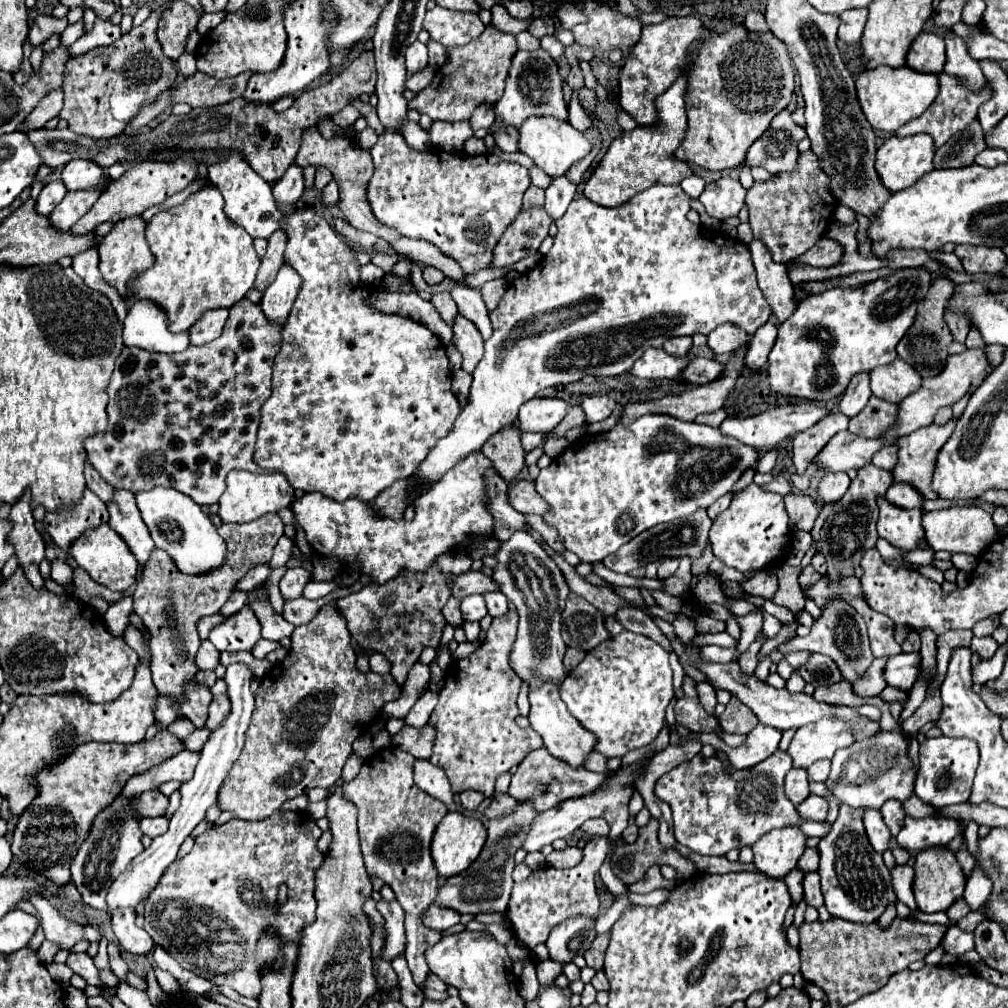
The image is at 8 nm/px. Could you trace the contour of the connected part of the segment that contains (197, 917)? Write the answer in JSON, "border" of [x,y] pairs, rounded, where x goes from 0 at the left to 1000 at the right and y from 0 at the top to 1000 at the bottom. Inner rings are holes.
{"border":[[[275,806],[271,808],[271,812],[259,815],[227,813],[221,819],[203,823],[193,833],[191,843],[184,851],[174,853],[164,863],[154,883],[148,887],[148,893],[144,897],[144,923],[148,925],[152,935],[164,940],[182,960],[188,958],[203,972],[229,978],[239,988],[257,990],[259,958],[255,958],[253,952],[253,937],[257,929],[263,923],[273,923],[279,931],[279,937],[297,937],[301,923],[311,915],[313,865],[320,857],[320,847],[314,843],[316,829],[316,819],[307,810],[293,810],[293,806]],[[279,877],[287,881],[287,893],[279,899],[277,909],[273,909],[275,885]],[[195,915],[205,921],[205,929],[201,929],[201,925],[195,925]]]}

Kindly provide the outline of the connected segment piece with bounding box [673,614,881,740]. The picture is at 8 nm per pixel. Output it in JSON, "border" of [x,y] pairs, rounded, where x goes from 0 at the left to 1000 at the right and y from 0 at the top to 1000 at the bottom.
{"border":[[[674,609],[672,615],[668,617],[668,623],[670,623],[670,631],[674,637],[680,637],[682,643],[680,643],[680,649],[684,651],[686,657],[691,659],[691,665],[695,665],[699,671],[701,671],[701,677],[705,681],[709,681],[709,685],[721,685],[725,687],[727,690],[731,690],[739,700],[743,700],[747,704],[747,708],[753,712],[753,716],[761,718],[761,720],[767,720],[771,724],[781,724],[781,722],[795,722],[803,716],[811,716],[811,712],[814,710],[822,710],[822,708],[830,708],[834,712],[838,712],[840,716],[850,716],[850,734],[856,734],[856,732],[862,732],[866,728],[870,728],[874,724],[872,716],[864,716],[860,712],[854,712],[850,708],[848,702],[842,702],[842,700],[822,700],[822,698],[816,698],[816,696],[811,696],[807,690],[801,690],[799,687],[783,687],[783,685],[771,685],[767,681],[763,681],[761,677],[753,675],[751,671],[747,669],[737,669],[733,659],[731,657],[723,657],[723,659],[707,659],[707,657],[695,657],[695,651],[691,649],[693,643],[688,637],[688,633],[691,631],[689,627],[689,615],[680,611],[680,609]]]}

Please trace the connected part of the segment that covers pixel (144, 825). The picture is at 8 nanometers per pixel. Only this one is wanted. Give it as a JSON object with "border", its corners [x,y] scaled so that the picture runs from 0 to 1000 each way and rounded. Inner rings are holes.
{"border":[[[142,812],[140,813],[140,823],[148,831],[154,831],[154,829],[164,827],[166,819],[168,819],[168,813],[166,812]]]}

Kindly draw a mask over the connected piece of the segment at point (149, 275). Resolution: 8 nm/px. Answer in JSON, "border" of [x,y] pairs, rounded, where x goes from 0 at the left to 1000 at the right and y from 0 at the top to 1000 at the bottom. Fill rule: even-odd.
{"border":[[[211,185],[189,192],[180,204],[154,212],[146,220],[146,240],[150,244],[150,250],[154,252],[154,262],[148,268],[132,272],[132,276],[126,280],[126,292],[120,296],[126,308],[130,308],[130,304],[140,298],[156,302],[166,312],[168,327],[172,331],[186,329],[205,308],[233,304],[251,284],[257,264],[251,236],[247,236],[247,232],[243,232],[243,228],[239,228],[237,224],[231,224],[231,220],[225,220],[221,210],[221,194]]]}

